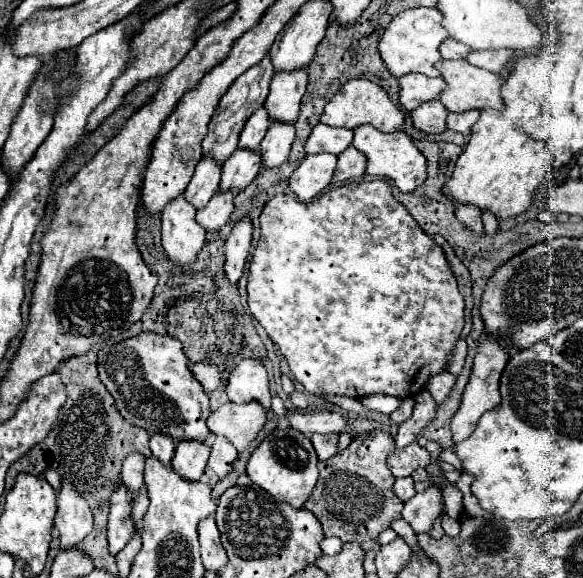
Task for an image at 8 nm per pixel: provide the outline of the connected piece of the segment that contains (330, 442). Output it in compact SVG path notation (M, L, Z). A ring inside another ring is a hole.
M312 436L318 460L328 460L338 452L338 436Z

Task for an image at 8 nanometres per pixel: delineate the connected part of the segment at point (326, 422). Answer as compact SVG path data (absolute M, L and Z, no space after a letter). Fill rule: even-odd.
M288 410L286 418L292 428L298 432L312 436L312 434L342 434L348 432L350 426L346 418L338 412L298 412L298 410Z

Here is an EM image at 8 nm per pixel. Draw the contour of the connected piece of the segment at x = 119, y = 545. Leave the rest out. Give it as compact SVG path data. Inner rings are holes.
M120 482L116 486L116 492L110 496L110 514L108 514L108 546L110 554L116 556L132 538L134 534L134 524L132 524L132 494L124 488Z

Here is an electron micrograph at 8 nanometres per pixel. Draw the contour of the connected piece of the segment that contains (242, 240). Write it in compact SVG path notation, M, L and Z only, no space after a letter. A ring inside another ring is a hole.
M244 216L242 220L236 222L236 226L232 228L232 232L226 238L226 276L230 282L238 282L242 272L244 272L244 264L246 264L246 256L250 250L250 240L252 240L252 220L250 216Z

